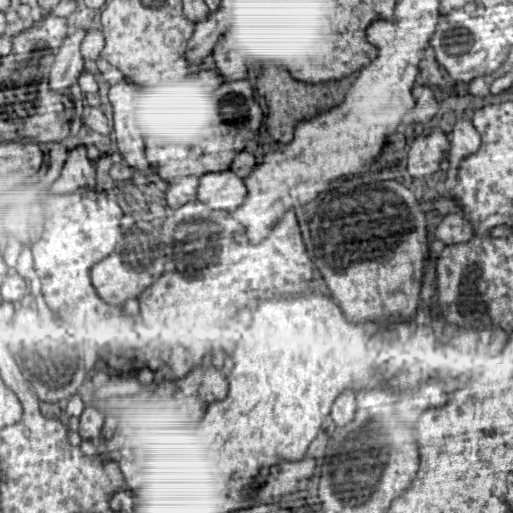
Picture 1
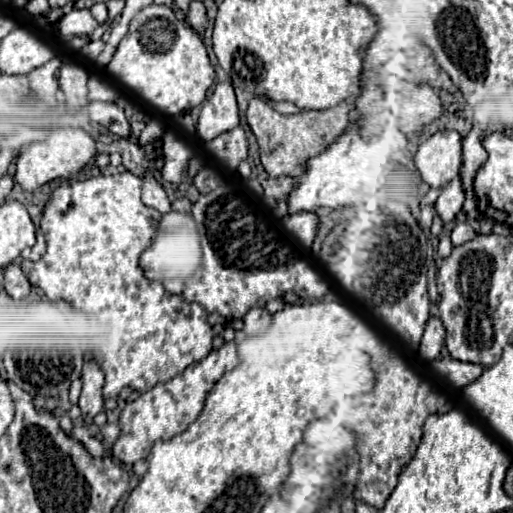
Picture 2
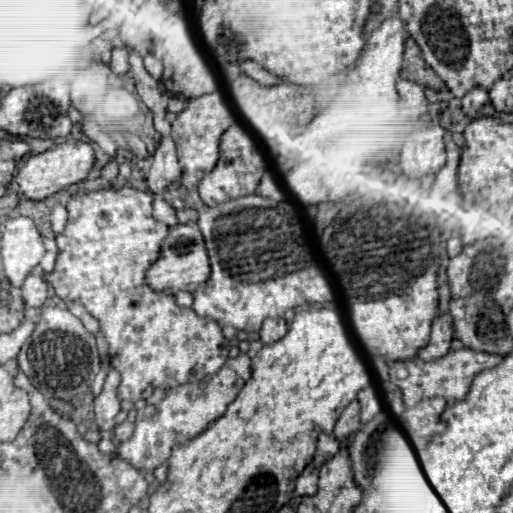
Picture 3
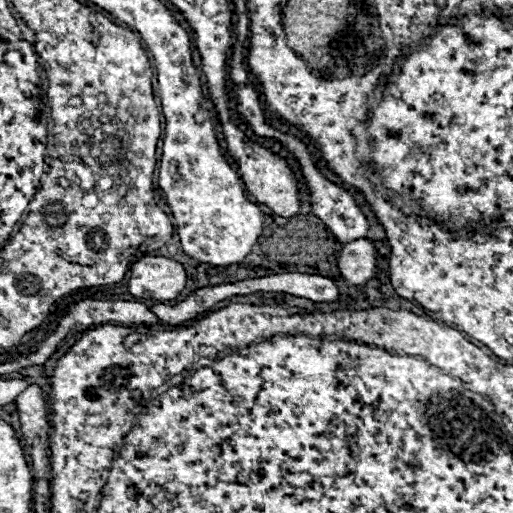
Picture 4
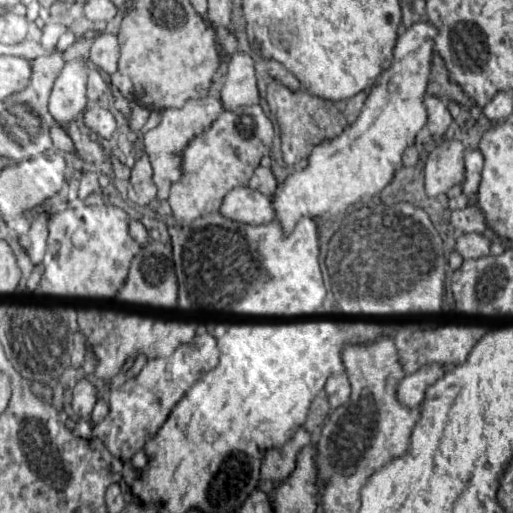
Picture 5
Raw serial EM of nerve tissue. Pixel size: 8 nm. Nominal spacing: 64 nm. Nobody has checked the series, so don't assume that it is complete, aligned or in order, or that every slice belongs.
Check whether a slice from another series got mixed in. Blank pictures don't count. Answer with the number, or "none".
4

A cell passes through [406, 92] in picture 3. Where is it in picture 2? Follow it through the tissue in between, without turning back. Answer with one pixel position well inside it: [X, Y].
[421, 106]

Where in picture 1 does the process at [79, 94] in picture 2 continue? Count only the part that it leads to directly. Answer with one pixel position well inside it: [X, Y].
[67, 70]

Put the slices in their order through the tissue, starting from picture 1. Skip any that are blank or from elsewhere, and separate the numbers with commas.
1, 5, 3, 2

